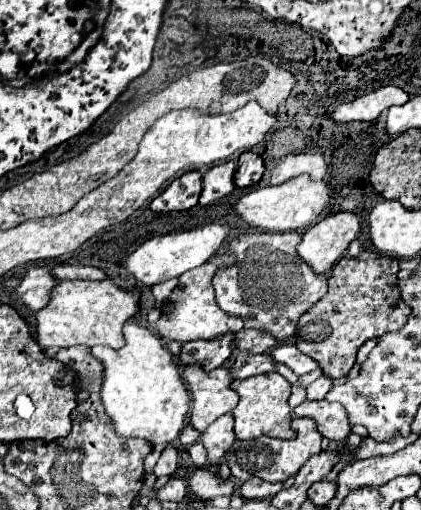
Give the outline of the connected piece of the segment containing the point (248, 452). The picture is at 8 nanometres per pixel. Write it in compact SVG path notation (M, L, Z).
M309 417L295 419L293 427L297 431L297 437L291 441L281 441L281 439L271 439L271 437L257 437L251 441L235 441L227 449L223 463L227 463L233 477L237 477L239 481L259 477L267 483L277 483L277 481L285 481L293 475L297 475L297 471L301 469L305 459L309 459L321 451L321 439L323 437L317 431L317 425L313 423L313 419L309 419Z

